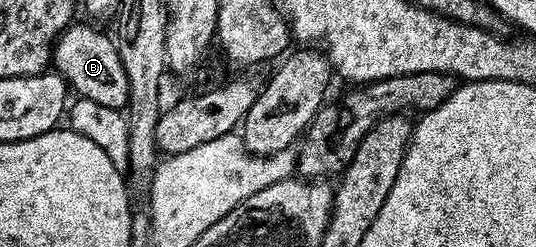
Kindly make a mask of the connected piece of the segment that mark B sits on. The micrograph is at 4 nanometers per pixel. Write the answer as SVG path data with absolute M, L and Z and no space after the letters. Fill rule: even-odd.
M77 24L62 29L53 42L52 68L65 78L77 97L86 97L102 107L124 110L129 104L129 84L127 71L123 71L123 59L119 59L116 40L89 25Z

